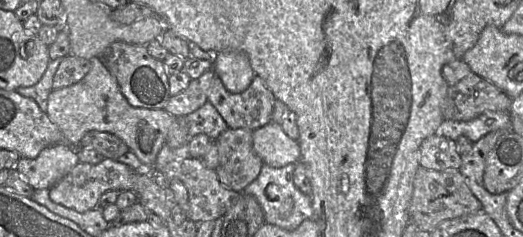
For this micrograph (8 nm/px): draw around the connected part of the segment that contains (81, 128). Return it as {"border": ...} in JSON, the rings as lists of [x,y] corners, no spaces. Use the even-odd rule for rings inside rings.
{"border":[[[100,57],[91,59],[91,69],[82,80],[50,92],[47,115],[61,130],[67,140],[66,143],[74,148],[80,146],[82,137],[88,131],[95,130],[116,135],[126,143],[153,176],[157,155],[165,145],[170,127],[177,119],[164,109],[135,108],[130,105],[122,94],[116,78]]]}

